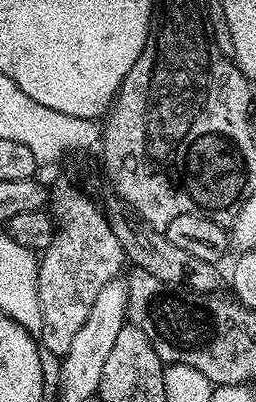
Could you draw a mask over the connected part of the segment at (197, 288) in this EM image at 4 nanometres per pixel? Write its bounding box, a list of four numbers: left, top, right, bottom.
[104,196,223,294]

